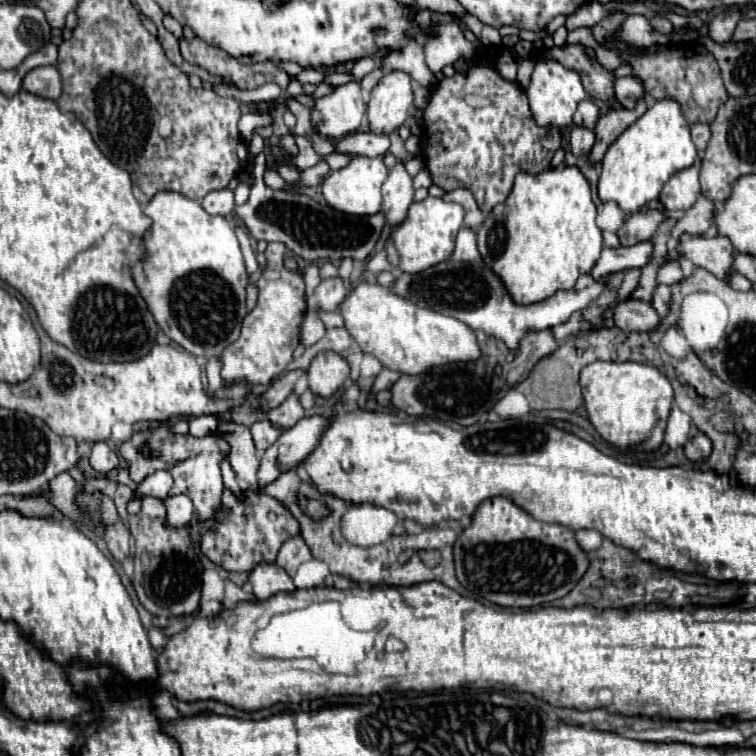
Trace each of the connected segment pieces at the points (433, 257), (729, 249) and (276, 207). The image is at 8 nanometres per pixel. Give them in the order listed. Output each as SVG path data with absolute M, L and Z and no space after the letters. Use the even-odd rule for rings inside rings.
M426 197L420 203L412 203L406 219L396 225L386 241L386 255L392 267L404 273L420 273L446 261L454 251L454 239L458 229L464 225L464 211L458 203L448 203L438 197Z
M682 235L678 241L678 251L682 251L682 257L690 259L694 265L710 271L716 279L726 281L730 275L736 273L734 269L734 247L730 239L726 237L694 237L694 235Z
M260 153L254 159L254 171L252 171L252 187L250 187L250 199L244 205L236 207L236 217L242 227L248 229L248 233L254 239L264 241L280 241L284 243L294 255L318 261L318 259L330 259L338 261L344 257L352 257L356 261L366 261L374 245L386 225L384 213L366 215L366 217L354 217L334 211L328 205L320 205L308 195L288 193L288 191L274 191L264 183L266 173L266 159L264 153ZM292 205L294 205L294 221L292 221Z

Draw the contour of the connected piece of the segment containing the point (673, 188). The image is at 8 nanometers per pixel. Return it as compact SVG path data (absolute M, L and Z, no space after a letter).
M700 163L674 173L660 191L660 197L658 197L660 203L672 213L686 211L686 207L692 207L700 191L698 173L700 173Z

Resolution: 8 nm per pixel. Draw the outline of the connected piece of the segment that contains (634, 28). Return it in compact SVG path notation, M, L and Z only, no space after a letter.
M628 15L626 23L622 23L622 31L626 31L626 39L630 39L630 43L638 43L638 47L668 45L672 41L672 35L658 33L644 15Z

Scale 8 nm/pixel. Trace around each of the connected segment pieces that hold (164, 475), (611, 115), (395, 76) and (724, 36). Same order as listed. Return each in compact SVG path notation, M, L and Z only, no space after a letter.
M156 471L154 475L146 477L136 489L134 489L134 499L144 499L144 497L160 497L166 499L168 491L172 489L172 475L170 471Z
M638 99L634 109L610 109L608 113L604 113L598 123L596 123L596 135L598 135L598 143L594 143L592 151L590 151L590 159L596 163L604 157L606 149L614 143L614 139L628 127L632 125L638 117L644 115L644 111L648 109L644 99Z
M390 71L372 89L368 103L370 129L374 133L390 135L410 117L414 103L412 77L404 71Z
M728 7L724 11L720 11L708 25L708 35L716 41L716 43L726 43L732 39L732 33L740 21L740 7Z

